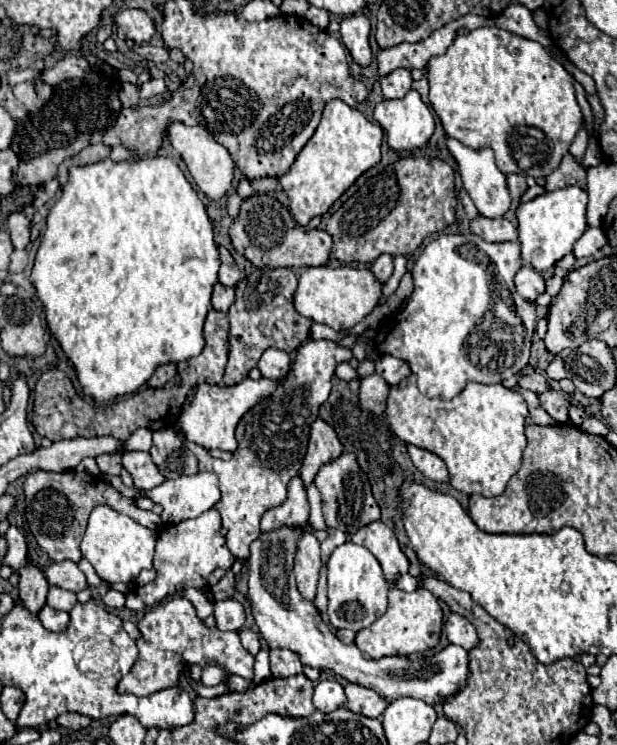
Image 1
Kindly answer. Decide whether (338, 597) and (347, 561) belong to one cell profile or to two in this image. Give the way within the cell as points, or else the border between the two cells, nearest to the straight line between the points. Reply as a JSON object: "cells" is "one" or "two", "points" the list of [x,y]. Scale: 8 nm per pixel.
{"cells":"one","points":[[346,581]]}

